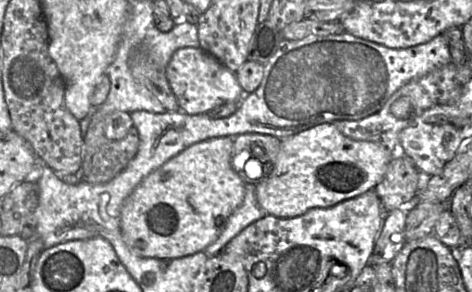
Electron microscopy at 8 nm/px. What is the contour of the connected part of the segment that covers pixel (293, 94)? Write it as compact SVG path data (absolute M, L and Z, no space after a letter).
M343 32L340 34L334 34L334 35L327 35L327 36L317 36L317 35L310 35L308 37L305 37L301 40L287 40L283 39L280 43L280 46L278 50L274 53L274 55L269 59L269 61L264 65L264 75L263 79L261 81L261 84L258 86L258 88L252 92L251 94L245 94L243 99L239 103L238 109L229 117L225 118L218 118L213 119L208 116L207 113L205 114L196 114L196 115L190 115L187 113L184 113L182 110L176 111L176 112L164 112L164 113L152 113L144 110L138 110L133 111L130 113L133 126L135 126L139 133L139 149L135 156L135 158L127 165L127 167L114 179L111 181L105 183L105 184L89 184L87 182L81 181L78 185L69 185L66 184L62 179L60 179L60 175L55 173L50 167L43 164L42 162L38 161L37 166L35 168L35 173L28 178L25 181L37 181L39 186L39 201L37 208L34 211L34 214L37 218L37 232L36 236L39 237L44 245L45 249L49 249L52 246L70 241L70 240L81 240L81 239L91 239L95 237L102 237L106 239L107 241L112 241L114 247L115 242L120 242L123 245L121 245L124 249L124 251L130 251L128 246L126 245L124 238L122 236L121 231L121 225L120 225L120 216L121 216L121 208L126 200L126 198L132 193L132 191L153 171L158 169L160 166L162 166L165 162L167 162L172 157L176 156L189 146L210 139L210 138L217 138L217 137L236 137L241 134L247 134L247 133L258 133L258 134L266 134L275 136L279 139L289 137L295 134L298 134L300 132L303 132L305 130L308 130L312 127L315 127L317 125L321 125L324 123L331 123L336 120L361 120L368 116L371 116L378 112L383 105L387 102L387 100L391 97L391 95L396 92L399 88L401 88L406 83L421 78L428 73L441 68L448 63L451 62L451 54L449 50L449 44L444 37L444 35L440 34L430 41L419 44L413 47L403 48L403 49L393 49L388 48L386 46L377 44L372 41L364 40L362 38L358 38L353 36L352 34L349 34L347 32Z

